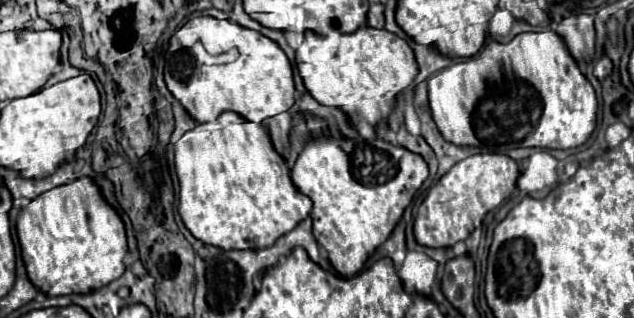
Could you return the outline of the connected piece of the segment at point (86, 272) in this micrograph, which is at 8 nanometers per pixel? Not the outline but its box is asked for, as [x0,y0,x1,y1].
[16,177,126,297]

